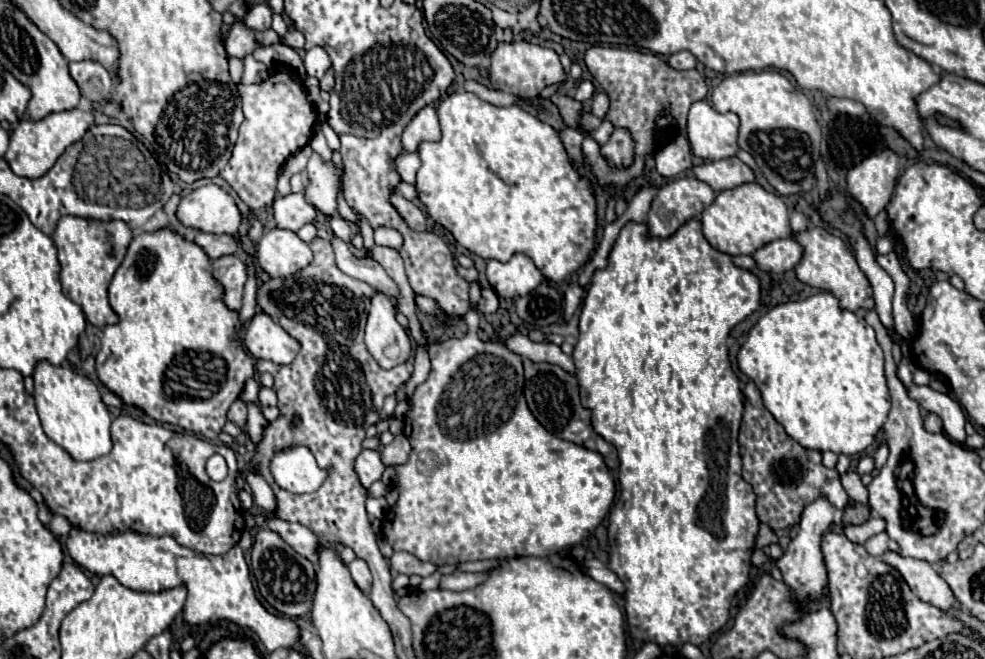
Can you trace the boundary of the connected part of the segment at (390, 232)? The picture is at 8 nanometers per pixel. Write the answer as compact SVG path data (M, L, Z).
M380 227L374 230L374 242L380 246L394 248L394 250L402 248L402 236L394 228Z

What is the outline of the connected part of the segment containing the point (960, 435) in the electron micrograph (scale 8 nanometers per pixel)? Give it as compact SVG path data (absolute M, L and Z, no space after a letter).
M900 360L896 374L902 380L908 396L912 400L916 400L924 410L938 414L942 418L942 422L944 422L946 434L952 440L964 444L964 440L966 440L966 432L964 432L966 416L964 416L962 408L948 394L936 392L930 386L918 386L918 384L914 384L912 372L914 372L914 364L910 360Z

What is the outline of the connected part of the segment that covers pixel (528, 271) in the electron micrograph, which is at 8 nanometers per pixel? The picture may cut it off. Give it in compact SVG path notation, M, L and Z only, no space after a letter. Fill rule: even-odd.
M524 254L512 256L512 260L506 264L498 260L488 260L486 278L494 292L502 298L526 296L544 280L534 262Z

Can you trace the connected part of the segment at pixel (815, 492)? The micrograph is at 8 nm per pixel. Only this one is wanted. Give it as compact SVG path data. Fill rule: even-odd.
M748 382L742 394L744 394L744 418L754 418L762 426L760 440L746 438L744 432L740 432L738 436L740 456L744 462L742 478L750 482L754 488L758 520L768 524L772 530L792 528L794 524L798 524L802 508L814 502L818 496L826 496L836 508L842 510L848 504L848 494L840 484L838 472L822 464L822 454L818 450L804 448L786 434L786 430L766 410L754 382Z

